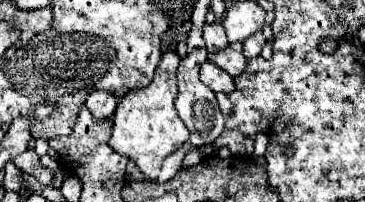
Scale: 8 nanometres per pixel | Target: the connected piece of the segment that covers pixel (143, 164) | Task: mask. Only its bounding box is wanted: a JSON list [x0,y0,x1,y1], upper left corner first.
[109,50,189,180]

